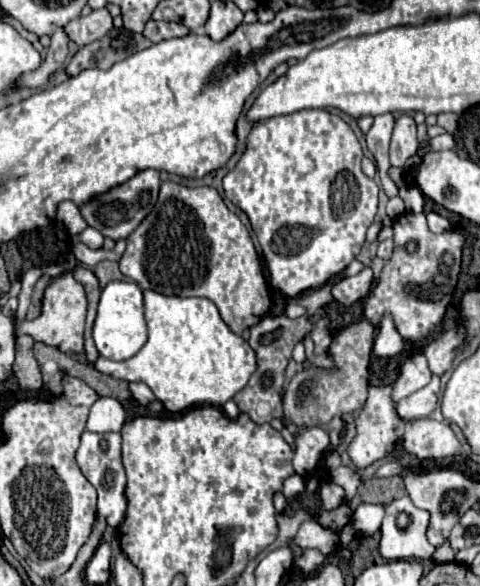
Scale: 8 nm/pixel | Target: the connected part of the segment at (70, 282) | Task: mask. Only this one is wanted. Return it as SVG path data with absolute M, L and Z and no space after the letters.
M62 270L58 276L52 276L44 296L42 296L42 312L38 318L34 318L32 322L24 320L16 326L16 336L28 334L32 336L36 342L44 342L48 346L56 346L66 354L72 352L82 352L82 344L84 344L84 324L86 324L86 292L84 286L74 278L72 270Z

